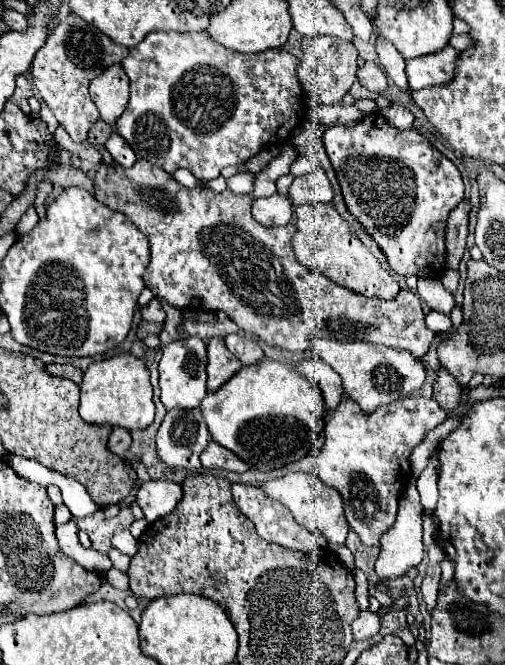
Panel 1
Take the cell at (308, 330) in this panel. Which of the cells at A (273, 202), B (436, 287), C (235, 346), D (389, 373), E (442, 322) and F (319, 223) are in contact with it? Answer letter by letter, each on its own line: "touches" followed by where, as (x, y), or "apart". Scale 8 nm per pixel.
A: touches (258, 221)
B: touches (419, 297)
C: touches (249, 335)
D: touches (367, 342)
E: touches (428, 326)
F: touches (328, 277)

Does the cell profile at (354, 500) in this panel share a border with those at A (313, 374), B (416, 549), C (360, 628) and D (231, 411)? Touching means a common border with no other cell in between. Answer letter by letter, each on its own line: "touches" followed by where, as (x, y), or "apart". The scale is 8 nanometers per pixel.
A: touches (337, 405)
B: touches (397, 511)
C: apart
D: touches (323, 420)

